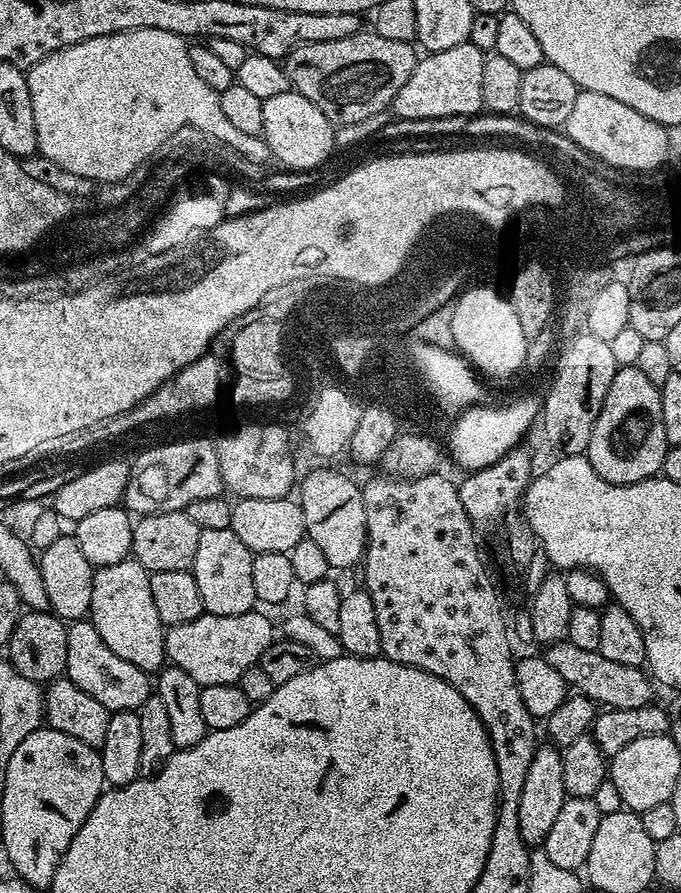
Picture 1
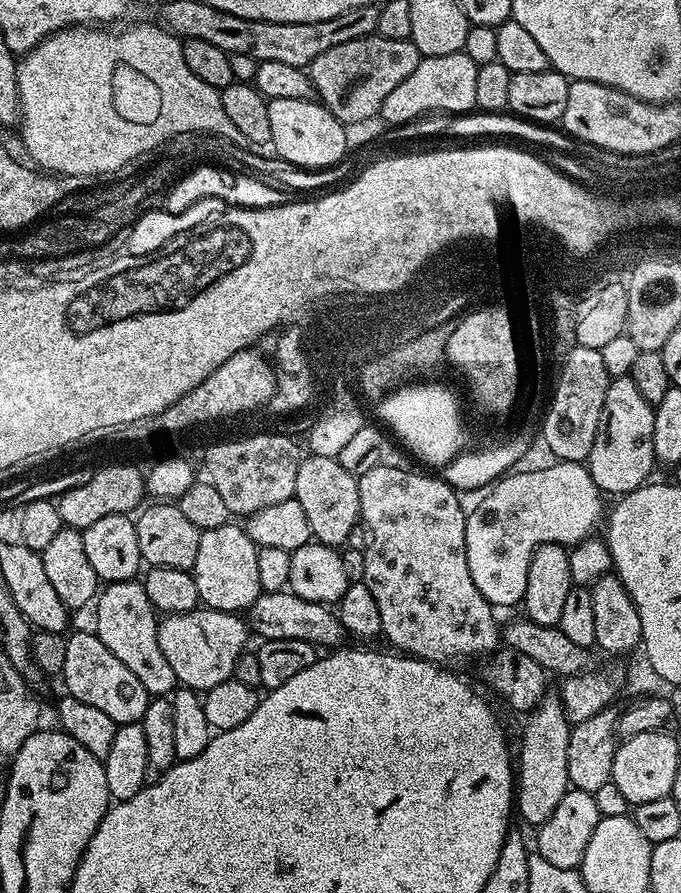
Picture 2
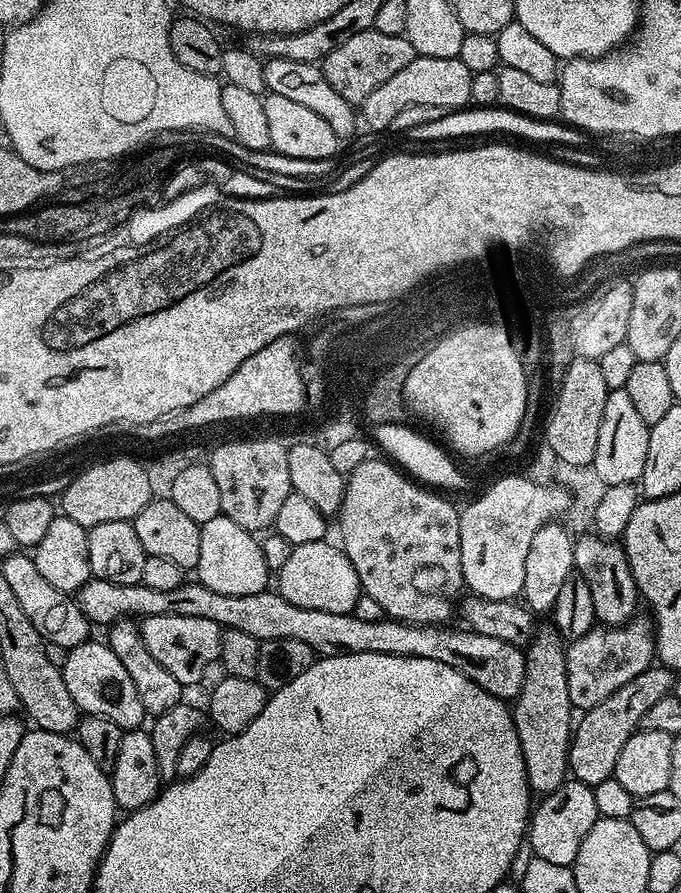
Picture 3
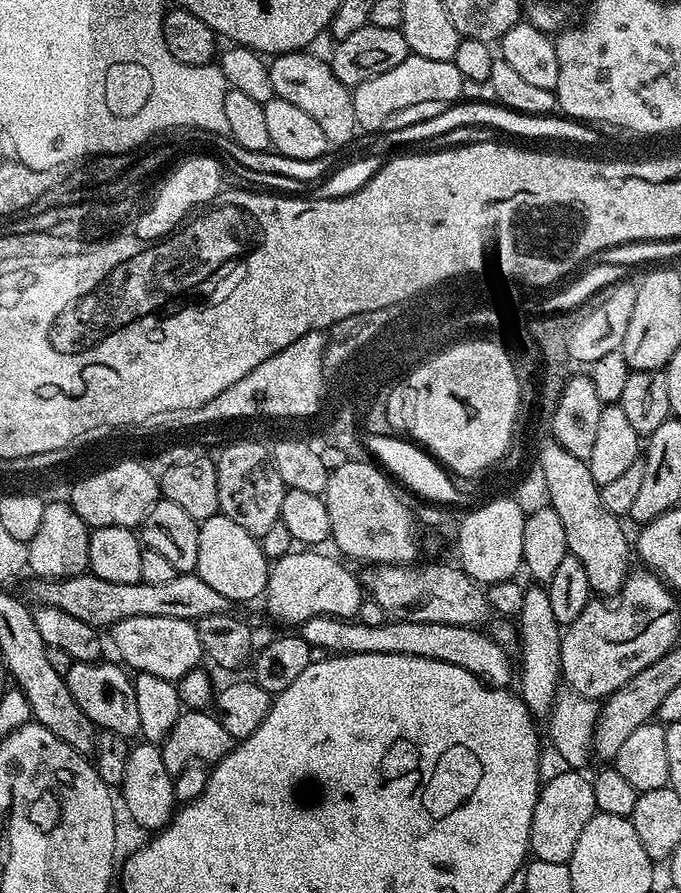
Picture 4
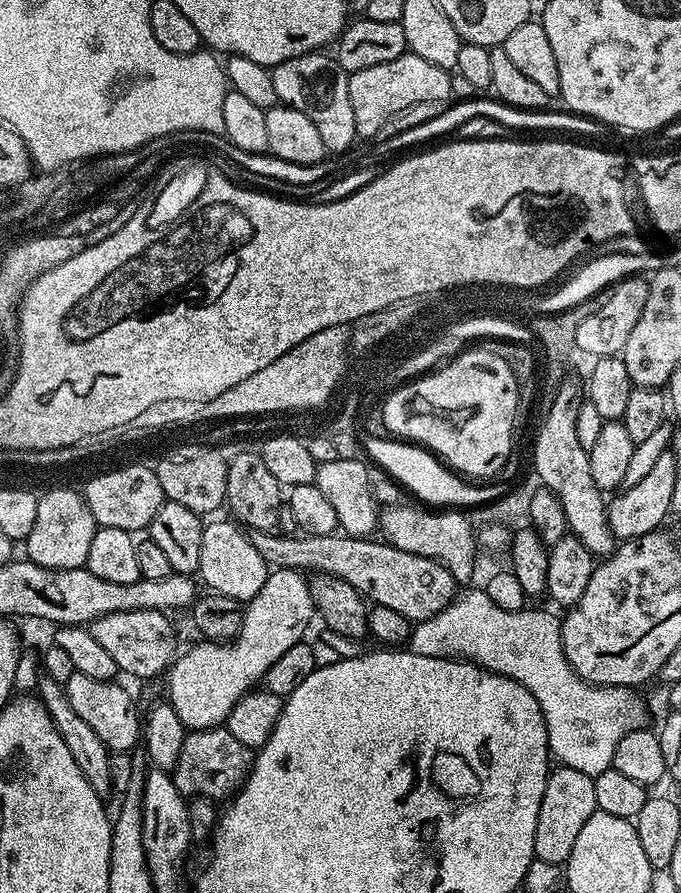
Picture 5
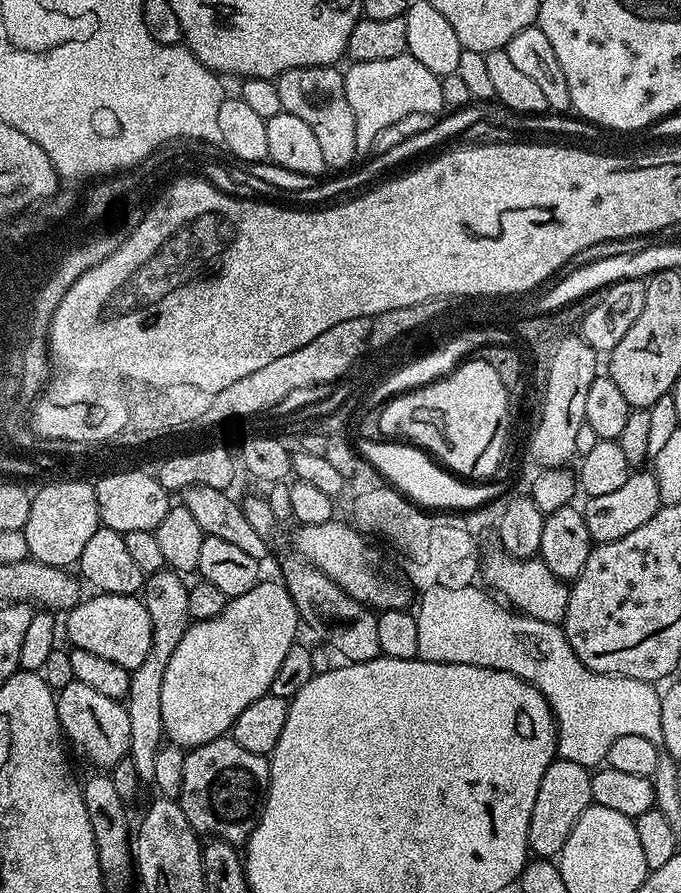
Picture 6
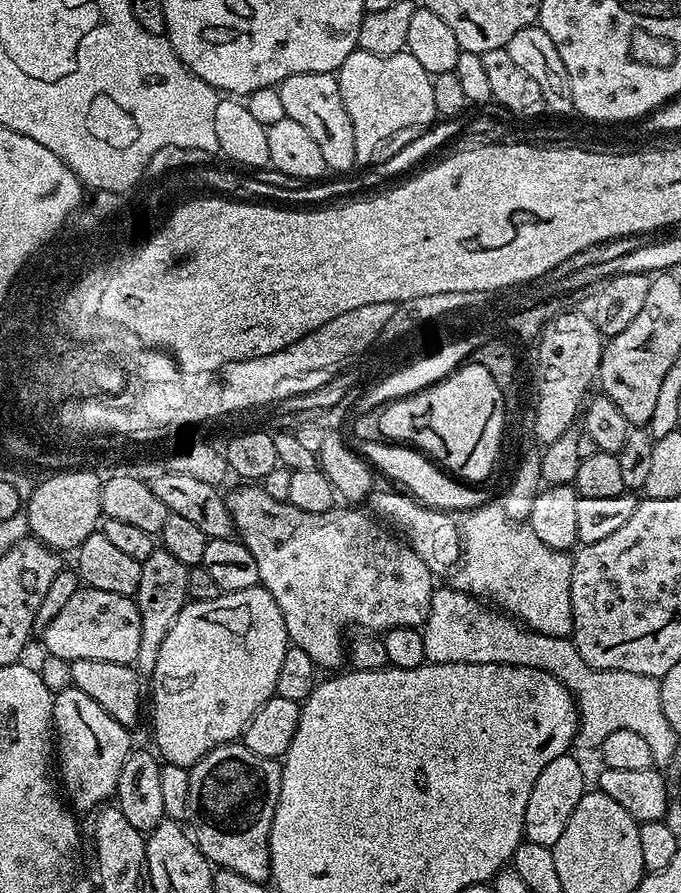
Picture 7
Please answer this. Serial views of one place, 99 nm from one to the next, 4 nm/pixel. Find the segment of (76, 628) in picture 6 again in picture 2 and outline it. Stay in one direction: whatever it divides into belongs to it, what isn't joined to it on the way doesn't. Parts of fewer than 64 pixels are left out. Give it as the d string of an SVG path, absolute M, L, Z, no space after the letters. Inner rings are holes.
M197 606L193 612L165 615L158 623L158 646L162 646L162 654L170 661L177 681L201 694L218 686L218 682L233 679L235 666L249 647L248 636L250 629L243 615L203 606Z

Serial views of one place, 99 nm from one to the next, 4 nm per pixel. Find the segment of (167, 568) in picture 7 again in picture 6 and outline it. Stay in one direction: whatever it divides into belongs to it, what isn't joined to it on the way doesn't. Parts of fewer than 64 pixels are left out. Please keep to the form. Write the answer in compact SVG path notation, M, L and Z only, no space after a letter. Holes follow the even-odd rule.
M161 570L147 577L142 589L146 614L150 614L152 623L150 654L146 654L142 666L131 669L126 707L130 718L128 756L134 762L134 770L144 786L152 784L154 761L166 740L162 726L162 682L166 678L166 666L170 666L170 657L174 650L178 650L178 642L182 642L182 634L186 634L190 623L189 585L184 584L184 580L179 572Z

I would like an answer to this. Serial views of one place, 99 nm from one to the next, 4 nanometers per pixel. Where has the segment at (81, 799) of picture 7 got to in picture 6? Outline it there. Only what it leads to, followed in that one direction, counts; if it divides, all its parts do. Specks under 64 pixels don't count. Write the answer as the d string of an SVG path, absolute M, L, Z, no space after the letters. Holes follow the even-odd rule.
M72 680L64 688L59 689L56 697L56 709L60 719L60 730L64 733L67 743L72 744L92 764L97 764L97 769L110 770L120 760L128 756L130 746L130 718L127 707L121 701L110 698L106 694L98 694L94 686L86 686L86 682Z

